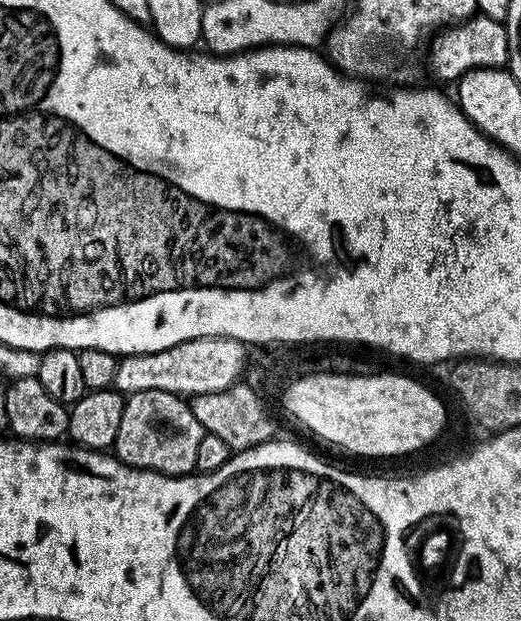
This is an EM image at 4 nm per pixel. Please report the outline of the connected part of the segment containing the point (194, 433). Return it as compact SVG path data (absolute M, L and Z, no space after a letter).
M159 390L136 392L126 398L124 417L112 450L125 466L136 470L154 470L171 476L193 474L197 471L197 453L203 433L200 420L192 416L185 397Z

